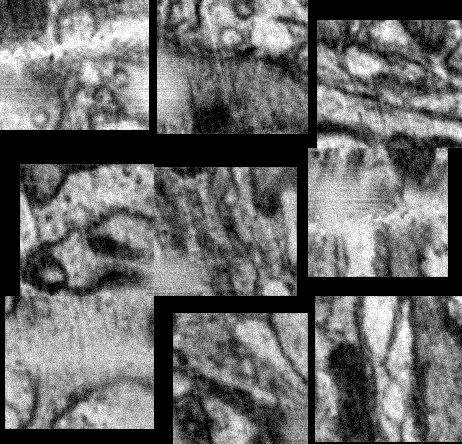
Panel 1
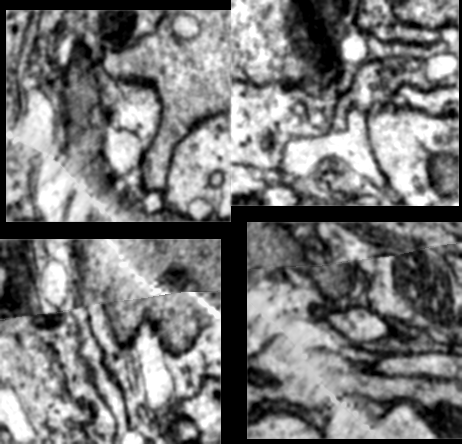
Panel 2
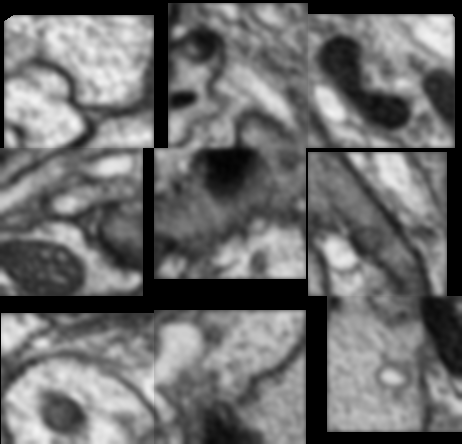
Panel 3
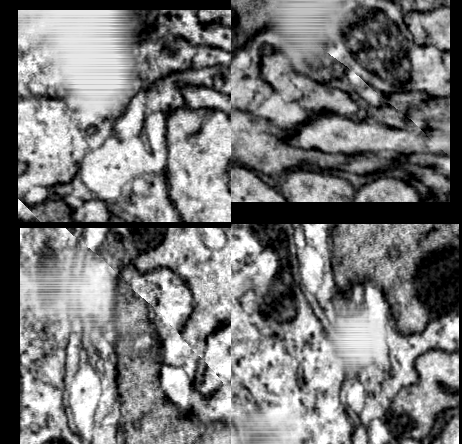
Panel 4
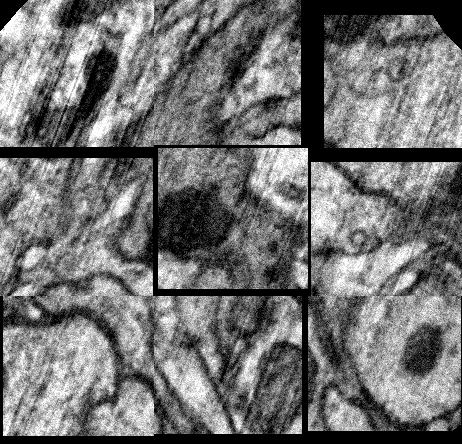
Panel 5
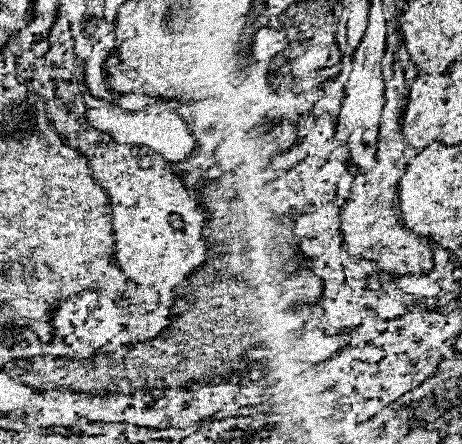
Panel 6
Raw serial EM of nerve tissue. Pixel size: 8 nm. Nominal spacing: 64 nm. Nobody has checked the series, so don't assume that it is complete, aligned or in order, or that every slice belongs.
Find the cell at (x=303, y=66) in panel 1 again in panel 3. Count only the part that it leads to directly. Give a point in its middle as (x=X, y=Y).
(x=171, y=268)

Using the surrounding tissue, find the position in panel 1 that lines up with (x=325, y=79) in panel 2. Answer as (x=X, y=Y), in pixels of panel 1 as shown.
(x=48, y=76)

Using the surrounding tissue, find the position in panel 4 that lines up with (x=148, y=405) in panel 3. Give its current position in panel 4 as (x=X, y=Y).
(x=168, y=146)

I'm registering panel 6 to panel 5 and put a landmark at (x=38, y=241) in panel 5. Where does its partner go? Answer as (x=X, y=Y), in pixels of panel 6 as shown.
(x=375, y=317)

